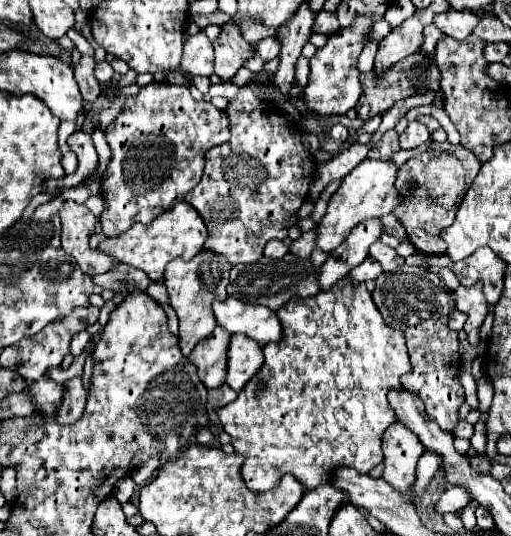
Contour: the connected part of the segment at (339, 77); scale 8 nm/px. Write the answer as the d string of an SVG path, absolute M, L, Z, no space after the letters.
M359 16L355 20L355 26L351 26L349 30L339 30L337 34L331 34L325 48L317 50L317 54L311 58L311 74L309 74L309 84L303 92L303 102L317 116L321 118L343 116L347 110L355 108L359 96L363 94L363 88L359 84L357 56L365 46L365 32L371 28L371 24L373 24L371 18Z

